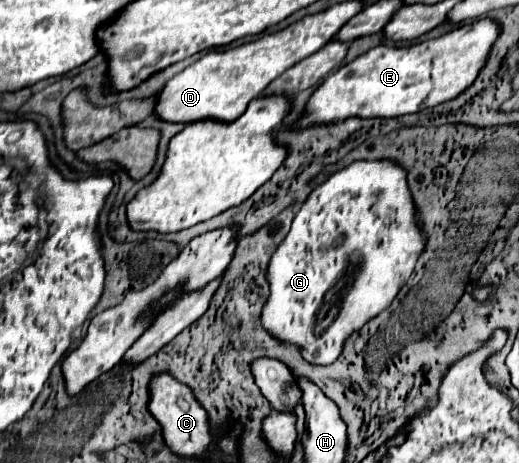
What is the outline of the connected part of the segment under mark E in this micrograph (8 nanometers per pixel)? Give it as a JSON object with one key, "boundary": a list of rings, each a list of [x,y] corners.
{"boundary":[[[479,18],[433,40],[407,46],[379,44],[357,56],[353,62],[341,66],[319,84],[307,102],[307,114],[299,120],[299,128],[329,124],[351,116],[395,118],[453,100],[463,94],[471,82],[475,82],[487,64],[487,52],[491,52],[491,46],[499,34],[499,22]]]}

